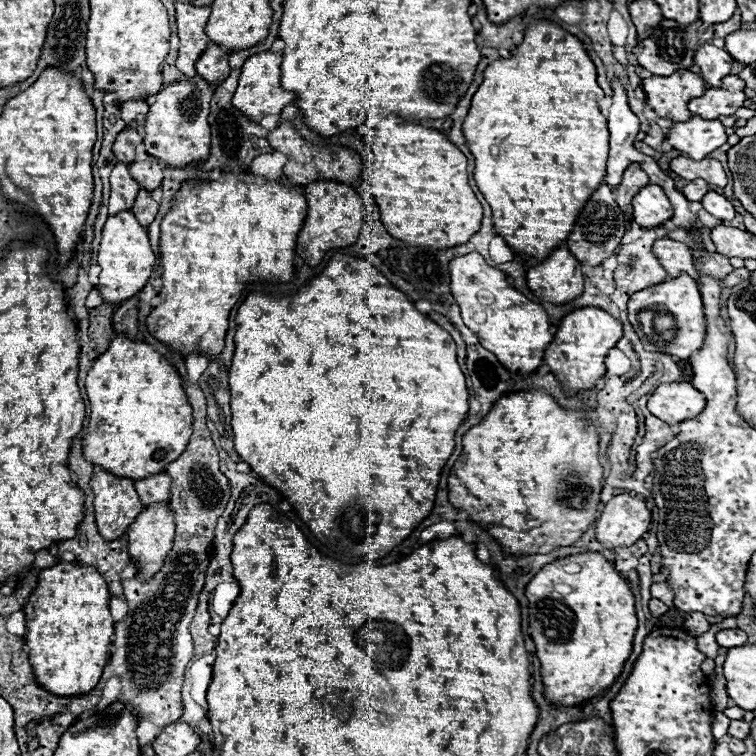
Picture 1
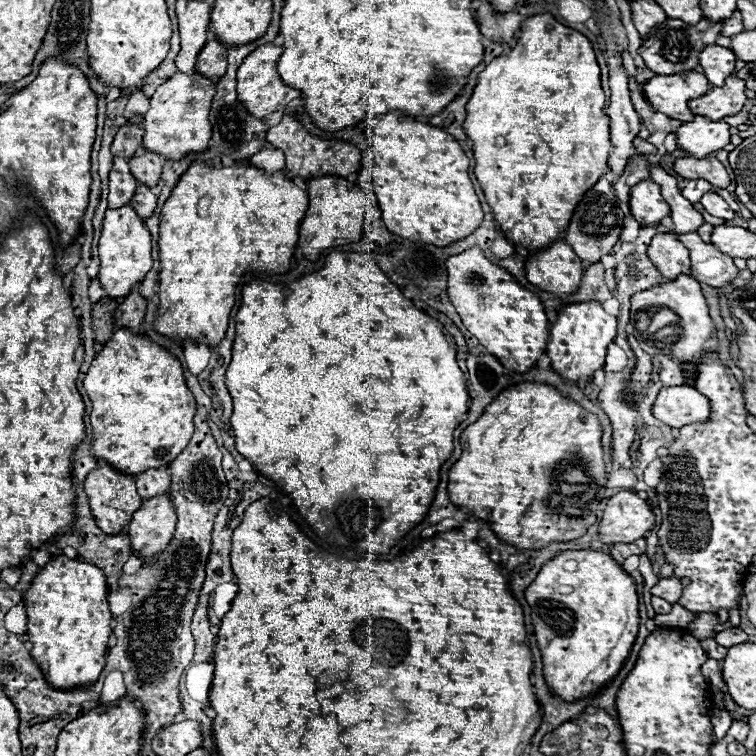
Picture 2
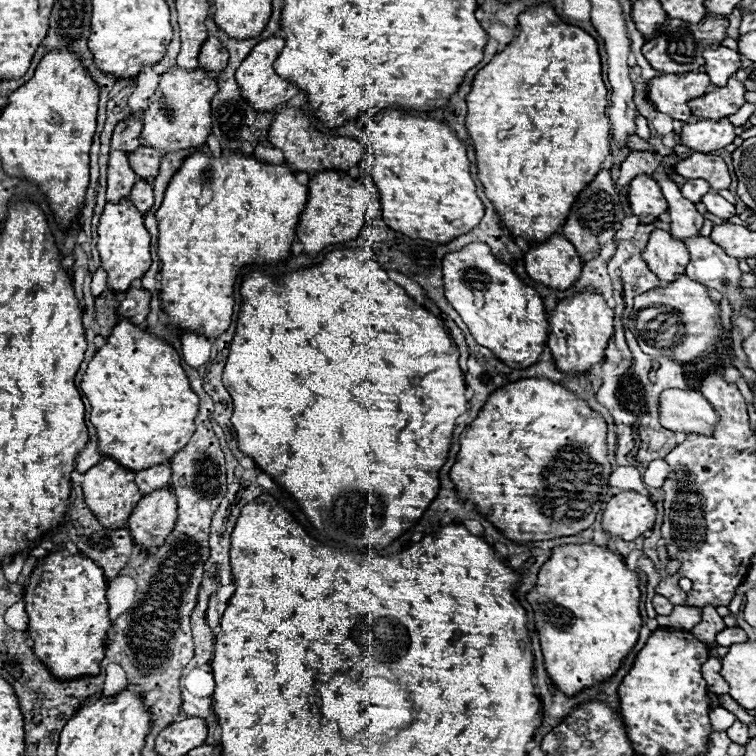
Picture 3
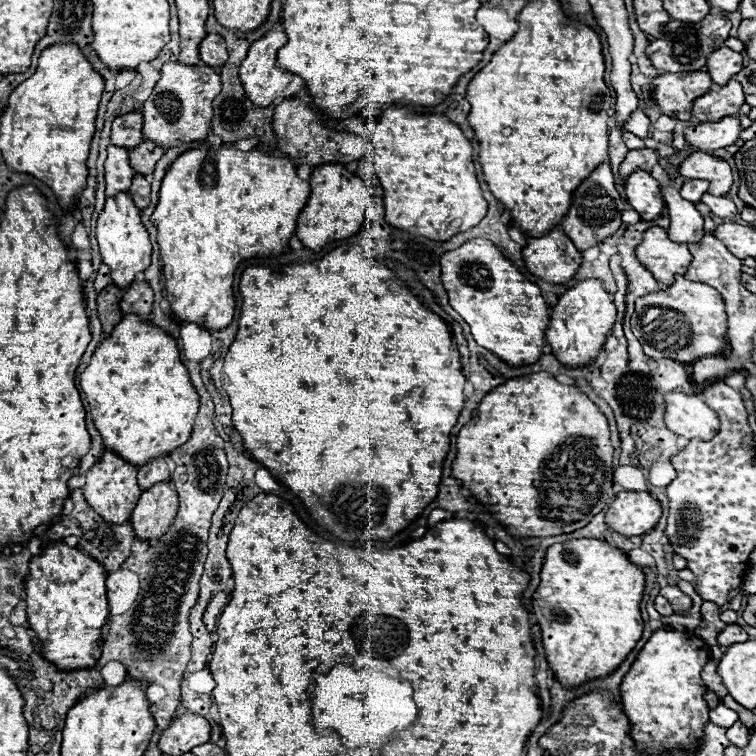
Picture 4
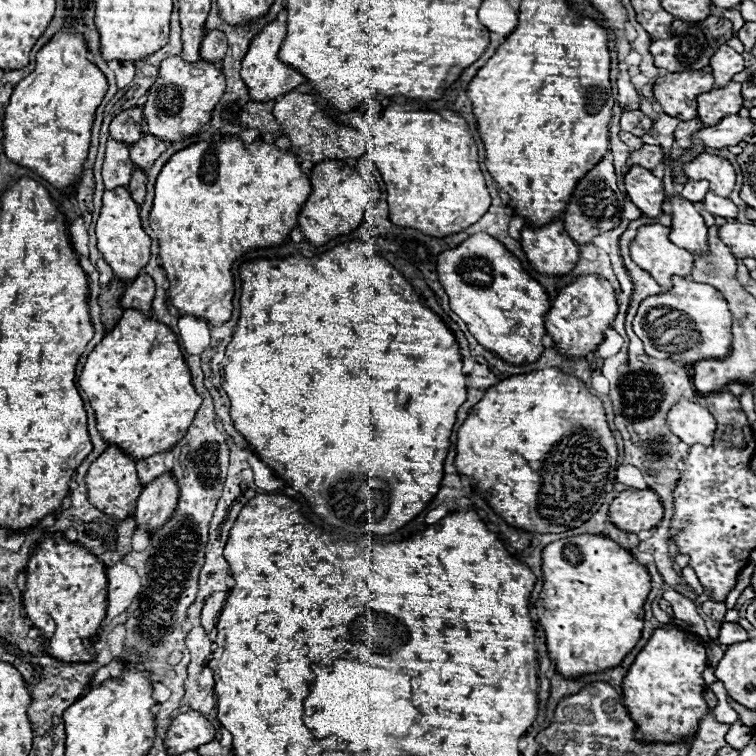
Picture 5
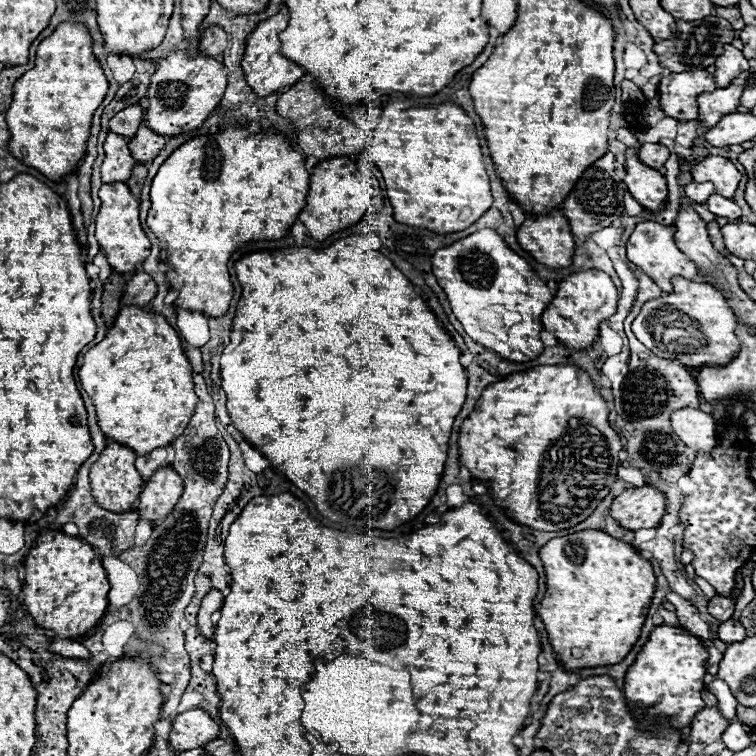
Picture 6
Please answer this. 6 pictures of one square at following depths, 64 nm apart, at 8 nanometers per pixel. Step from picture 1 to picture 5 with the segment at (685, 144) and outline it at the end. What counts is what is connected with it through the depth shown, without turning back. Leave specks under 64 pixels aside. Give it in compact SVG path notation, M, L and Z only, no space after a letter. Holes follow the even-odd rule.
M738 114L722 118L714 126L704 126L692 134L694 140L700 140L706 148L726 148L744 140L746 134L754 130L752 118L740 118Z

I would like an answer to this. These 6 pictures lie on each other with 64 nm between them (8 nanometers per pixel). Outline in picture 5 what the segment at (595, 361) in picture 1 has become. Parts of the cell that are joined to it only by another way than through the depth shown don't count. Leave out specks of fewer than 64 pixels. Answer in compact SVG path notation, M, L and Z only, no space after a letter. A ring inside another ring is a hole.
M580 276L570 286L562 288L556 296L550 312L546 314L546 332L552 336L556 350L568 360L584 358L600 346L606 328L614 322L618 314L618 304L614 290L606 278L600 276Z

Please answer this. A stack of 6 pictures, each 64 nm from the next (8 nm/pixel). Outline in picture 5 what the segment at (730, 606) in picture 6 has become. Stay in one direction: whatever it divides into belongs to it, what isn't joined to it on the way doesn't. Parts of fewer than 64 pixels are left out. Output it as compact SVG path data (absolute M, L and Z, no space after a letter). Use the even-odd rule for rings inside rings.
M702 602L702 610L704 610L704 614L708 616L708 618L712 618L712 620L716 620L716 622L722 622L724 620L724 614L726 614L726 604L724 602Z

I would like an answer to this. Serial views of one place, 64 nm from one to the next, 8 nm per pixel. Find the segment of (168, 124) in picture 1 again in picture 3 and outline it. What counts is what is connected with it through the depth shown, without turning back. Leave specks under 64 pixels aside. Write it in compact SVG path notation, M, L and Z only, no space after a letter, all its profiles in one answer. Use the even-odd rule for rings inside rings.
M174 66L172 70L164 72L156 92L148 98L148 110L144 110L144 144L162 150L162 154L204 146L206 138L212 134L210 100L216 92L216 80L202 68L186 72Z

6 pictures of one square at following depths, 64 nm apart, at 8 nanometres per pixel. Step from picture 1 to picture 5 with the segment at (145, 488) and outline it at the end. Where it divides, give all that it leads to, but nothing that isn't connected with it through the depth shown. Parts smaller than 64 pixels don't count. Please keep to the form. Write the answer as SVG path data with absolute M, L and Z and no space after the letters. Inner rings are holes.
M164 452L162 454L154 454L150 458L144 458L144 460L138 460L136 462L136 468L138 468L138 478L142 482L142 486L146 486L148 482L160 478L162 474L166 474L166 466L164 466Z

